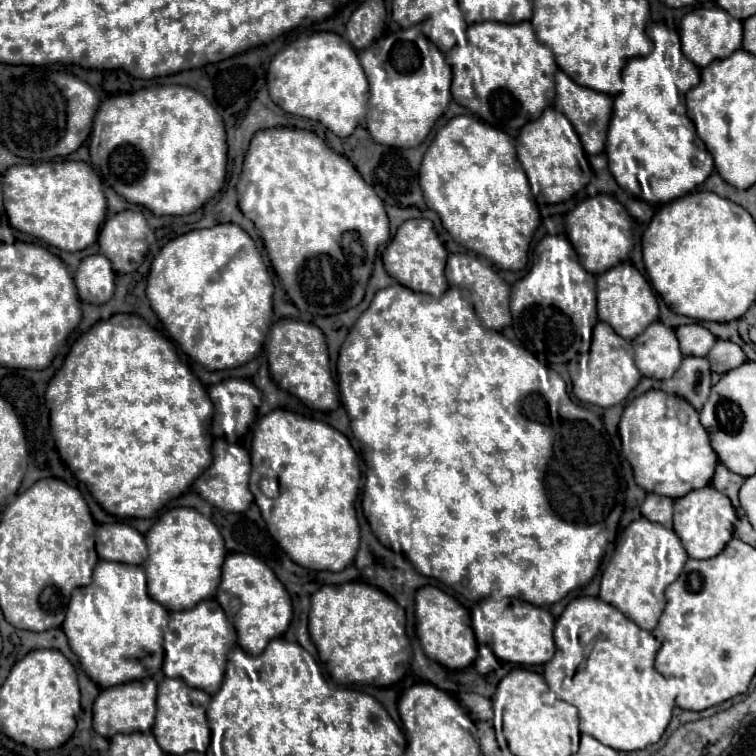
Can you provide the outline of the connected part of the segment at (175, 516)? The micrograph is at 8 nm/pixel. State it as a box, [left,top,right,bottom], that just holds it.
[144,508,226,610]

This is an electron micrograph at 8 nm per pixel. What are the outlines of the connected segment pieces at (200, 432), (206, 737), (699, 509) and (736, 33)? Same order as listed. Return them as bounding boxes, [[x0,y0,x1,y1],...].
[[46,314,214,518],[152,678,210,754],[674,486,736,560],[680,8,742,68]]

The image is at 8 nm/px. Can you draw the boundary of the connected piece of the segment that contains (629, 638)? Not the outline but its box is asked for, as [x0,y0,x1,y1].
[544,596,674,752]

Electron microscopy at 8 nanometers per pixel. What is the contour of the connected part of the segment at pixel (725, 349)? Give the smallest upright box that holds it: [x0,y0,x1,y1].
[708,340,746,374]

